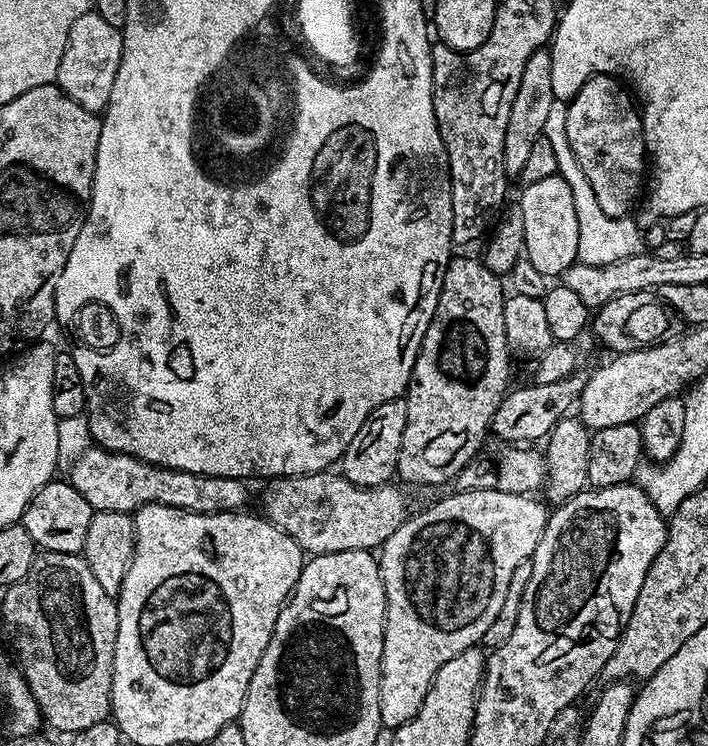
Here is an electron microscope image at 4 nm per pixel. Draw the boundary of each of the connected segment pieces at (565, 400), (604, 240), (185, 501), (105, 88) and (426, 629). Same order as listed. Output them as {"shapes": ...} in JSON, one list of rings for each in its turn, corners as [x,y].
{"shapes":[[[[578,370],[574,375],[562,378],[562,382],[550,382],[549,384],[529,382],[525,388],[513,387],[502,398],[498,410],[494,410],[491,435],[493,437],[496,435],[497,441],[517,446],[536,442],[532,440],[543,441],[553,426],[573,411],[587,381],[588,376]]],[[[556,100],[550,106],[550,114],[546,117],[544,136],[550,138],[550,146],[558,158],[558,173],[564,177],[566,186],[574,194],[574,214],[578,214],[578,254],[577,261],[590,266],[610,266],[610,262],[622,262],[622,258],[630,258],[639,252],[659,252],[666,258],[680,255],[682,248],[679,243],[668,243],[665,223],[651,224],[641,229],[635,219],[628,216],[611,216],[605,214],[602,206],[598,206],[598,198],[594,198],[594,190],[590,182],[586,182],[586,174],[578,166],[578,158],[574,158],[574,150],[570,150],[570,138],[566,138],[566,114],[568,104],[563,100]]],[[[91,446],[70,467],[70,483],[93,510],[114,510],[135,513],[147,504],[165,504],[194,514],[238,512],[248,500],[248,484],[234,478],[190,474],[173,468],[159,468],[121,452],[111,452],[99,446]]],[[[90,10],[70,24],[70,38],[66,38],[66,50],[62,50],[62,62],[58,62],[55,83],[86,110],[103,113],[110,102],[110,90],[114,90],[114,78],[118,74],[118,62],[122,62],[121,29],[110,26],[95,10]]],[[[478,490],[475,493],[453,492],[444,494],[444,497],[437,504],[430,505],[425,512],[417,511],[409,516],[405,524],[398,526],[396,535],[392,536],[379,551],[380,573],[386,590],[386,606],[388,607],[386,638],[382,642],[380,689],[378,690],[378,714],[380,715],[381,725],[385,729],[401,728],[414,714],[418,714],[418,710],[422,710],[422,702],[430,690],[432,679],[437,670],[446,662],[450,662],[450,658],[462,654],[467,648],[477,647],[483,641],[486,629],[490,627],[490,622],[494,622],[494,618],[498,618],[498,610],[502,610],[502,601],[506,598],[506,590],[510,586],[510,577],[514,575],[514,570],[522,562],[531,560],[534,550],[544,533],[544,527],[548,525],[549,509],[539,499],[537,500],[531,495],[502,494],[502,490]]]]}

